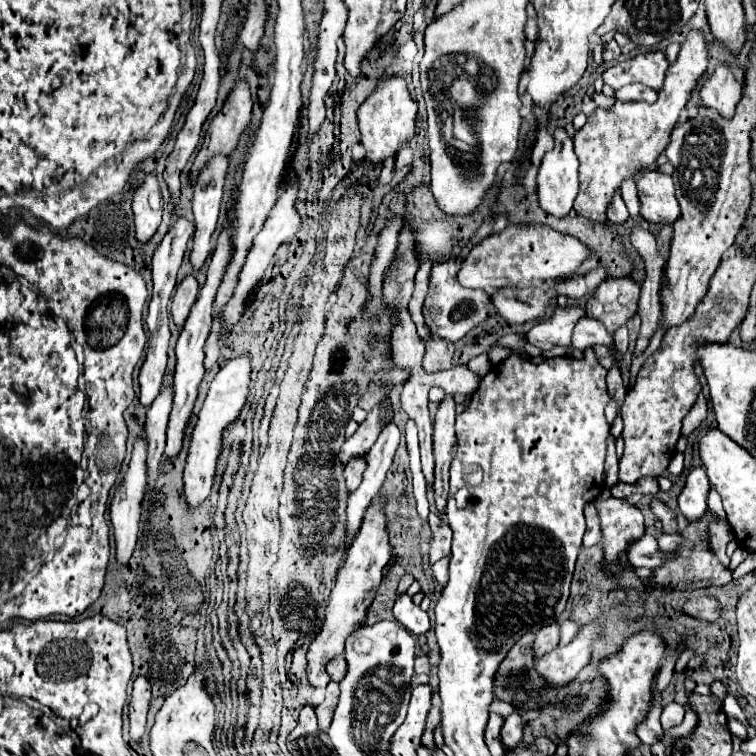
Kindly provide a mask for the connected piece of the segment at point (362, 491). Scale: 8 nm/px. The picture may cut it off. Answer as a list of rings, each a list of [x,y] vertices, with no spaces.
[[[392,422],[382,430],[376,444],[370,448],[370,452],[366,456],[368,470],[364,472],[362,484],[356,488],[356,492],[350,494],[348,508],[346,508],[346,514],[348,514],[348,520],[346,520],[348,544],[352,542],[354,534],[358,532],[368,504],[380,492],[380,488],[384,484],[384,478],[386,478],[386,472],[388,472],[388,468],[390,468],[390,464],[394,460],[398,444],[400,444],[400,430]]]

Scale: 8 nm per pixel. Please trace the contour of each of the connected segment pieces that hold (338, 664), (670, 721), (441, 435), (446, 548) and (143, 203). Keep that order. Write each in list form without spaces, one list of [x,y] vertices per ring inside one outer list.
[[[336,656],[336,658],[328,664],[328,672],[330,672],[330,678],[332,678],[332,680],[340,682],[340,680],[346,676],[346,672],[348,672],[348,664],[346,664],[344,656]]]
[[[670,702],[668,706],[664,706],[662,710],[662,716],[660,716],[660,722],[662,722],[662,730],[670,730],[678,724],[682,724],[682,718],[684,718],[684,706],[680,706],[678,702]]]
[[[448,394],[436,412],[433,423],[433,454],[436,458],[436,478],[433,490],[436,498],[436,508],[444,512],[446,498],[448,498],[448,470],[452,456],[456,454],[456,436],[454,436],[454,416],[456,416],[456,402],[454,396]]]
[[[430,520],[430,528],[432,528],[432,542],[430,542],[430,562],[440,560],[442,556],[450,554],[450,542],[452,542],[452,530],[446,522],[440,520],[440,526],[436,522]]]
[[[154,174],[146,176],[142,186],[136,188],[132,210],[136,224],[136,240],[140,244],[146,244],[156,234],[162,220],[162,194]]]

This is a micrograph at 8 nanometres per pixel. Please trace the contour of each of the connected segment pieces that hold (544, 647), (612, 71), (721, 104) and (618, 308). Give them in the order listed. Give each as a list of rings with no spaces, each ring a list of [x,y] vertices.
[[[550,624],[550,626],[544,626],[536,634],[532,650],[536,652],[536,658],[540,658],[540,656],[552,652],[556,646],[558,646],[558,624]]]
[[[652,52],[652,54],[640,54],[636,58],[618,62],[616,66],[608,68],[602,74],[602,78],[604,84],[608,84],[614,90],[632,82],[640,82],[652,90],[660,90],[666,68],[668,68],[666,56],[662,52]]]
[[[718,64],[712,76],[702,84],[700,98],[704,106],[722,112],[722,116],[732,118],[734,108],[742,96],[742,82],[738,72],[728,64]]]
[[[630,276],[608,278],[590,294],[586,314],[600,320],[608,328],[608,334],[614,336],[636,316],[640,288],[640,282]]]

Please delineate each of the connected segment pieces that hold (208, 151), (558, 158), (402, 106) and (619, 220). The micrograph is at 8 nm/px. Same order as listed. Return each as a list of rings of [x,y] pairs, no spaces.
[[[244,82],[236,86],[236,90],[228,96],[224,108],[218,112],[218,116],[210,122],[210,128],[206,132],[204,144],[190,168],[192,174],[192,186],[198,180],[200,170],[218,154],[224,154],[230,158],[238,146],[238,140],[242,134],[250,130],[250,112],[252,112],[252,100],[250,90]]]
[[[558,126],[554,130],[554,148],[550,152],[544,154],[542,164],[538,168],[538,176],[536,176],[536,186],[538,186],[538,200],[542,210],[546,210],[548,214],[556,216],[556,218],[564,218],[572,206],[574,206],[574,198],[578,192],[578,160],[576,160],[576,152],[572,146],[572,138],[566,134],[566,130],[562,126]]]
[[[384,78],[372,96],[358,110],[360,142],[366,148],[366,160],[372,164],[384,164],[388,158],[396,158],[398,150],[416,136],[418,104],[410,98],[406,82],[402,78]]]
[[[616,192],[616,196],[614,196],[612,204],[608,206],[608,222],[612,222],[614,226],[622,226],[628,218],[630,218],[628,208],[626,208],[626,204],[622,202],[620,192]]]

